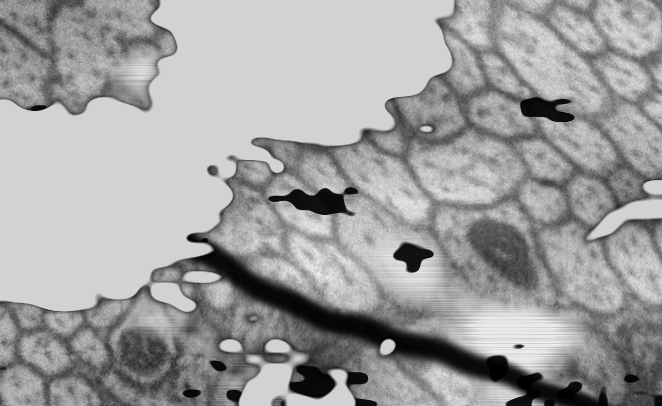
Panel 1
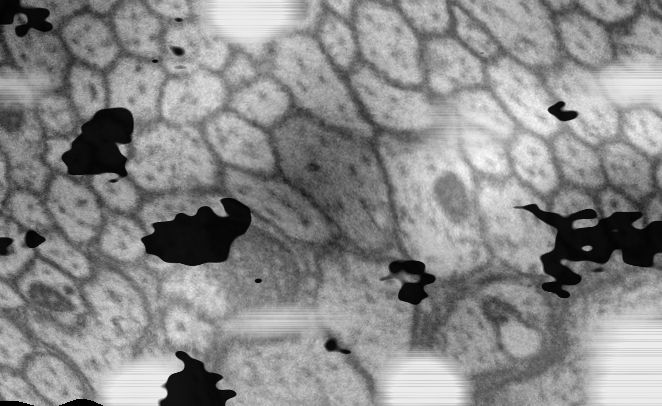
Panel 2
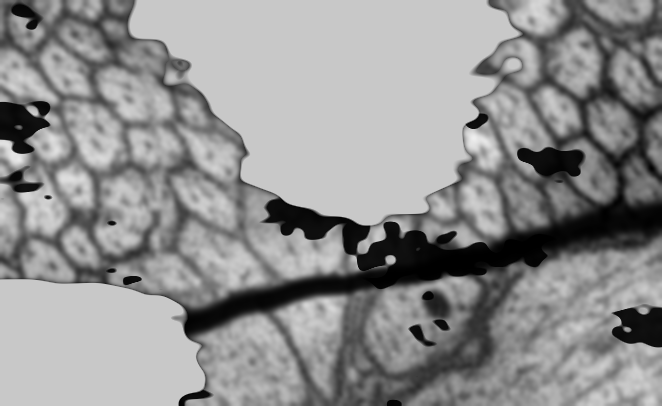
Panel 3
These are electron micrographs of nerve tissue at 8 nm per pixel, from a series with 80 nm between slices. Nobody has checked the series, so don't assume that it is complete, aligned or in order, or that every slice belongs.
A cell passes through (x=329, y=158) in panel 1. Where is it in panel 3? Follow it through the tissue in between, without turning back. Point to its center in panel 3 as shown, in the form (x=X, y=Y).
(x=214, y=153)

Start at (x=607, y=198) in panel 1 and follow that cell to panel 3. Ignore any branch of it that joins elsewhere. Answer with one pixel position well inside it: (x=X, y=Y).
(x=481, y=200)

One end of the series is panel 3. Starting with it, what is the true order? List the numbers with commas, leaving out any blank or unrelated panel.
3, 2, 1

